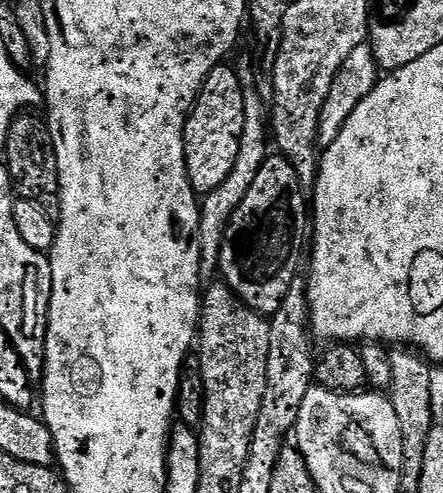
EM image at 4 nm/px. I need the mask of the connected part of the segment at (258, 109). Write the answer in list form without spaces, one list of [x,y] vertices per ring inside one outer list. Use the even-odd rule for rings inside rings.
[[[241,64],[237,66],[237,71],[246,95],[244,99],[244,131],[240,135],[240,152],[236,154],[236,163],[232,167],[232,171],[228,171],[228,179],[224,179],[224,183],[220,183],[220,187],[216,187],[211,193],[205,194],[200,201],[198,242],[202,256],[202,277],[206,279],[213,273],[219,272],[218,260],[226,234],[226,224],[232,219],[234,209],[240,207],[244,195],[248,195],[248,187],[252,187],[252,182],[256,180],[256,175],[268,156],[268,150],[266,150],[266,141],[268,145],[267,106],[265,109],[261,99],[258,98],[257,91],[250,89],[254,85],[253,71],[248,66]]]

